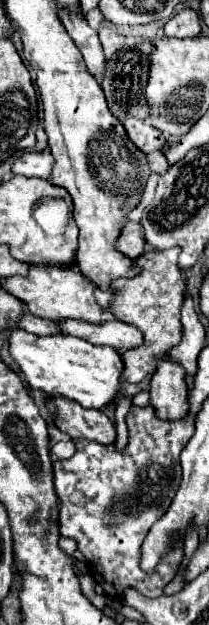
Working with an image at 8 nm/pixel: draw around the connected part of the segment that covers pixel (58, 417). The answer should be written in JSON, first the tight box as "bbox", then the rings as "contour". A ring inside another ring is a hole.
{"bbox":[47,398,117,446],"contour":[[[53,398],[47,408],[55,420],[55,426],[73,440],[85,438],[101,442],[103,446],[117,440],[115,424],[101,410],[85,410],[83,406],[77,406],[77,402],[69,402],[69,398]]]}

